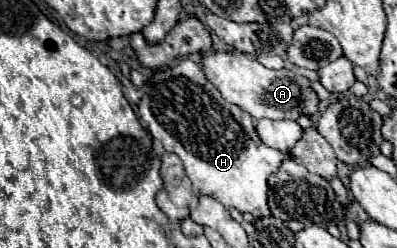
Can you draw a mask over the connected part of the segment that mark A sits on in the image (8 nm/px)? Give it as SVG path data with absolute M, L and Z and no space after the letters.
M242 51L206 53L202 57L202 69L206 79L220 91L220 95L250 113L254 119L298 119L300 115L314 115L318 111L318 97L310 89L310 81L294 75L288 69L272 71L256 61L256 57Z

